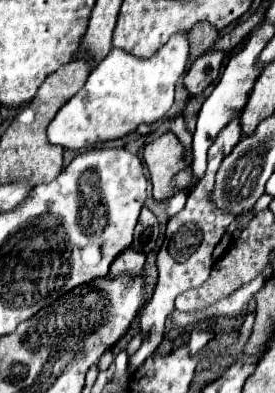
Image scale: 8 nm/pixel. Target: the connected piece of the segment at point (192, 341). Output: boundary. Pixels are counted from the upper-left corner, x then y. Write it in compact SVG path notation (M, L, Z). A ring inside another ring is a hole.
M193 329L193 331L191 331L191 337L189 337L189 343L187 343L189 353L191 353L191 355L197 355L197 353L205 347L205 343L207 343L211 337L213 337L211 331L199 331L199 329Z

